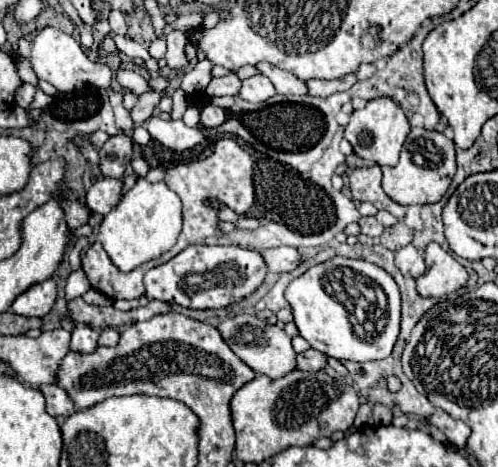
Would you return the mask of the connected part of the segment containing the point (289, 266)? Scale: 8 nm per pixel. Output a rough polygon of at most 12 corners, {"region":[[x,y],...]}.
{"region":[[294,248],[262,252],[268,272],[292,272],[300,264]]}

